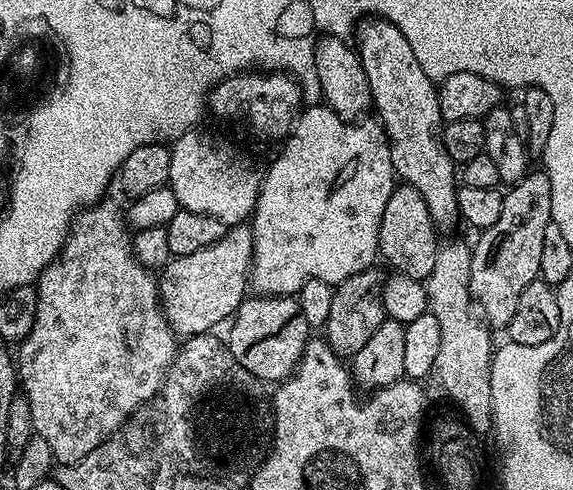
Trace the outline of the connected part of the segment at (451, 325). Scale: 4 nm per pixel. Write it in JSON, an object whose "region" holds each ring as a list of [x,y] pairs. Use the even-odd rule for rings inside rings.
{"region":[[[443,243],[436,265],[425,281],[428,310],[440,323],[440,347],[424,381],[427,397],[440,404],[462,404],[466,424],[475,434],[493,431],[494,411],[491,402],[491,362],[494,345],[489,325],[478,313],[470,292],[472,250],[462,244]]]}

